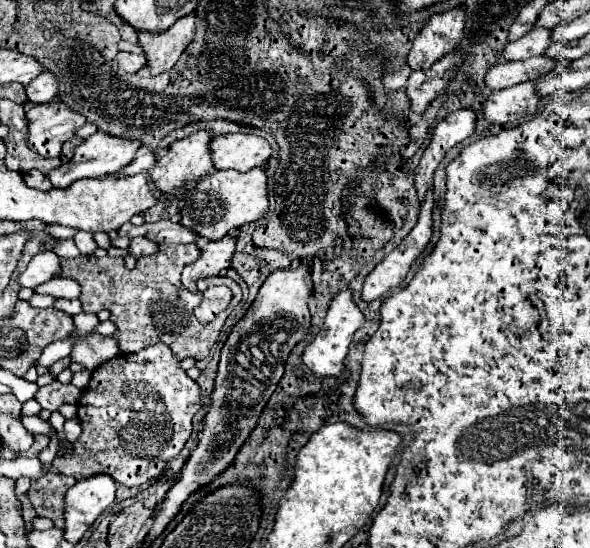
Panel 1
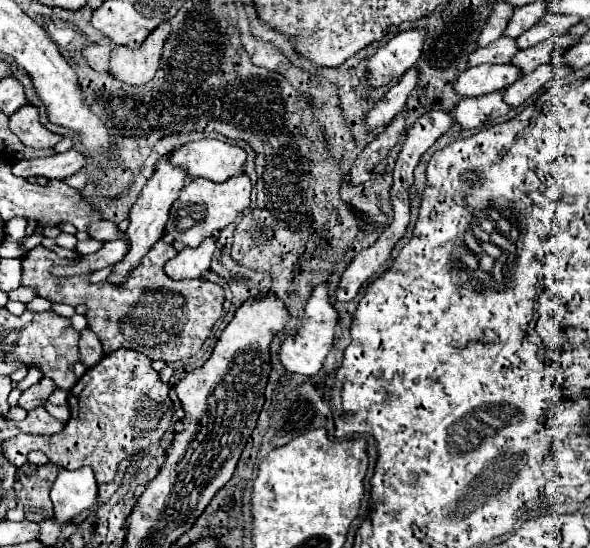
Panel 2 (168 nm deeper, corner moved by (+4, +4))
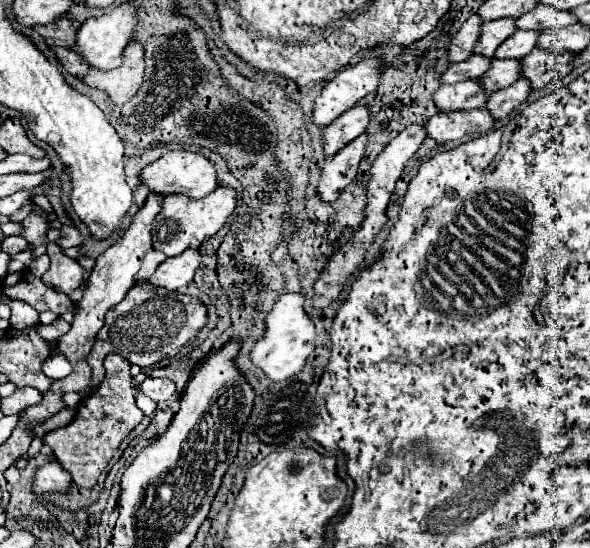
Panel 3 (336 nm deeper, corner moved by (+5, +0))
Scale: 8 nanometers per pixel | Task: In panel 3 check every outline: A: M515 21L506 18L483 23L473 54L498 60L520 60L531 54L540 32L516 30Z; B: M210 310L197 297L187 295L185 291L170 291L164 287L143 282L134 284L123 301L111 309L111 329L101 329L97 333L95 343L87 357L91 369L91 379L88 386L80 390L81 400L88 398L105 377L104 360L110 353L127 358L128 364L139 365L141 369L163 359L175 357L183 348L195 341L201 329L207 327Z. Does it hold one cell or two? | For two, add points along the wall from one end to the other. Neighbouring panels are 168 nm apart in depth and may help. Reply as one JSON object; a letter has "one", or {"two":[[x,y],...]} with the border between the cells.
{"A":{"two":[[515,29],[496,48],[493,54],[494,57]]},"B":"one"}

